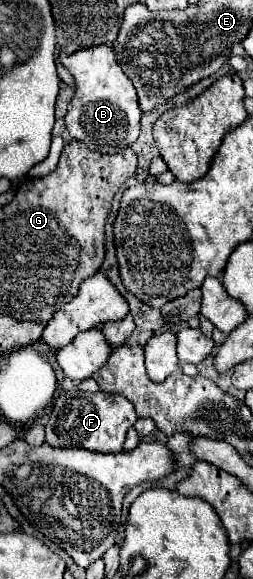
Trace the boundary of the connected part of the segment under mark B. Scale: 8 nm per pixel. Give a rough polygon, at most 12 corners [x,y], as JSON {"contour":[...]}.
{"contour":[[111,45],[61,55],[77,81],[69,135],[115,155],[141,109]]}

